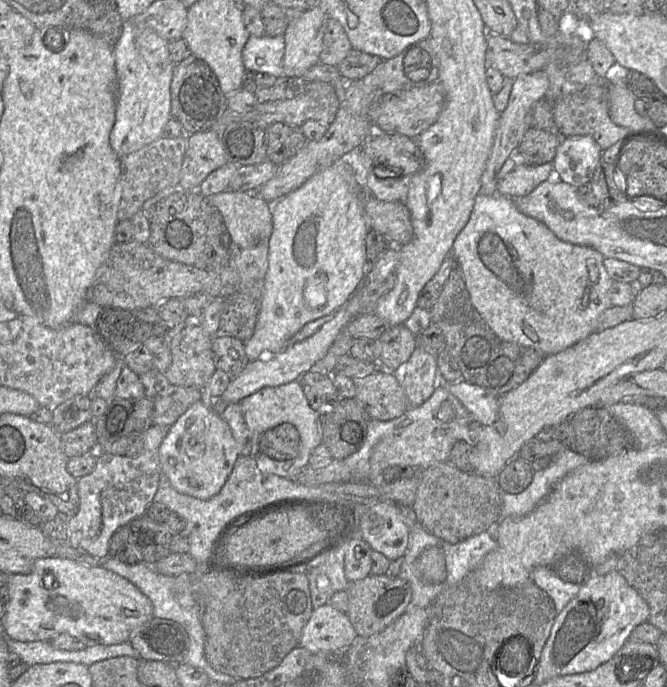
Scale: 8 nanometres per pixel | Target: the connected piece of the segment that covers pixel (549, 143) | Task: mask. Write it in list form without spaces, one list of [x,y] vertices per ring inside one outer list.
[[[530,128],[517,148],[518,164],[539,166],[552,162],[560,141],[556,131]]]

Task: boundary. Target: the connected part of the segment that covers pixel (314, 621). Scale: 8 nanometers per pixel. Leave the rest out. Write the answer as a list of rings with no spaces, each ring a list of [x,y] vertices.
[[[325,604],[313,610],[299,646],[316,653],[344,653],[357,633],[347,613]]]

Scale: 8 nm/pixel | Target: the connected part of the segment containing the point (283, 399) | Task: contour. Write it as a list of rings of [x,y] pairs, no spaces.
[[[298,380],[264,387],[240,401],[251,432],[254,457],[263,474],[295,479],[306,467],[314,449],[322,443],[321,412],[311,408]]]

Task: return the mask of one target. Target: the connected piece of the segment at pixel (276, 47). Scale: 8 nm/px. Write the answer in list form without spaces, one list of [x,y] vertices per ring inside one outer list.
[[[250,35],[242,50],[242,61],[247,71],[287,77],[283,67],[284,52],[283,35]]]

